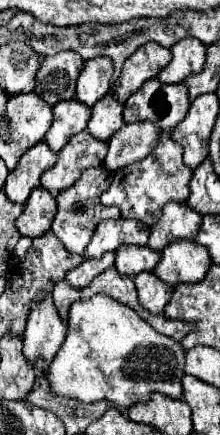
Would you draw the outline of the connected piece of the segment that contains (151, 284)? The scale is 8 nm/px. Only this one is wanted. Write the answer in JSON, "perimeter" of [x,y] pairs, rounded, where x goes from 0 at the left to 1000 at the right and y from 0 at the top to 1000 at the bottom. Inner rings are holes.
{"perimeter":[[[636,625],[609,634],[609,653],[636,680],[636,699],[682,717],[736,717],[745,703],[773,694],[791,662],[736,648],[700,625]]]}

